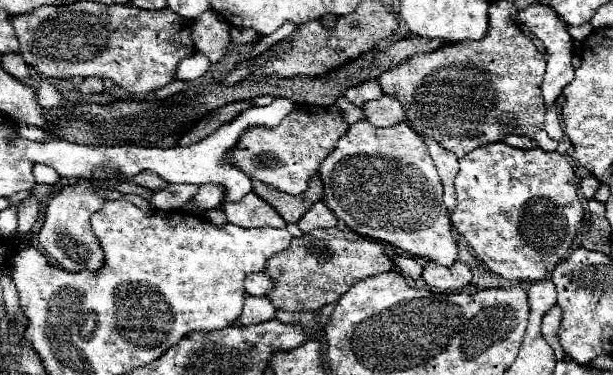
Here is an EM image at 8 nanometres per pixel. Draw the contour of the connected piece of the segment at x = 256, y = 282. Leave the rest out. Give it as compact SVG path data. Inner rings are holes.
M251 273L245 277L245 291L249 295L263 297L271 289L271 279L265 273Z

